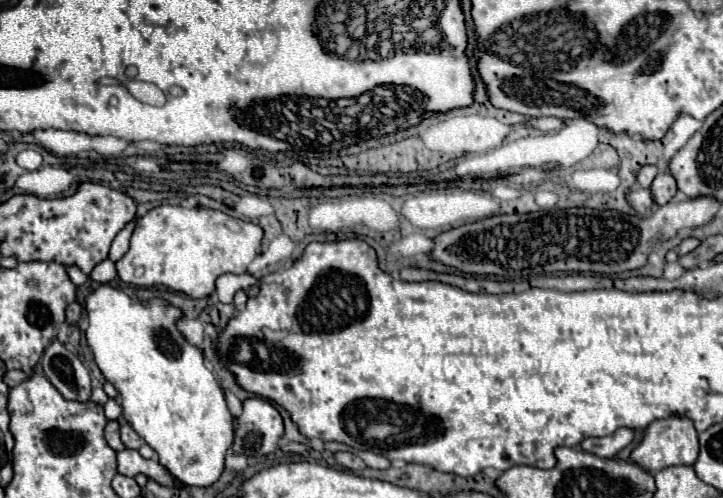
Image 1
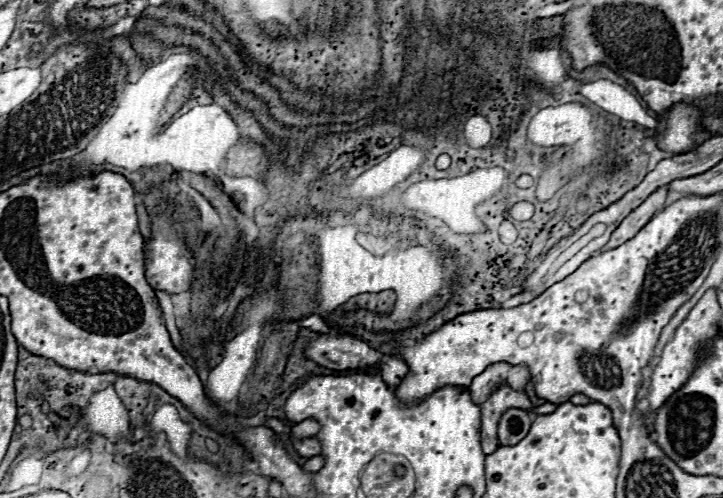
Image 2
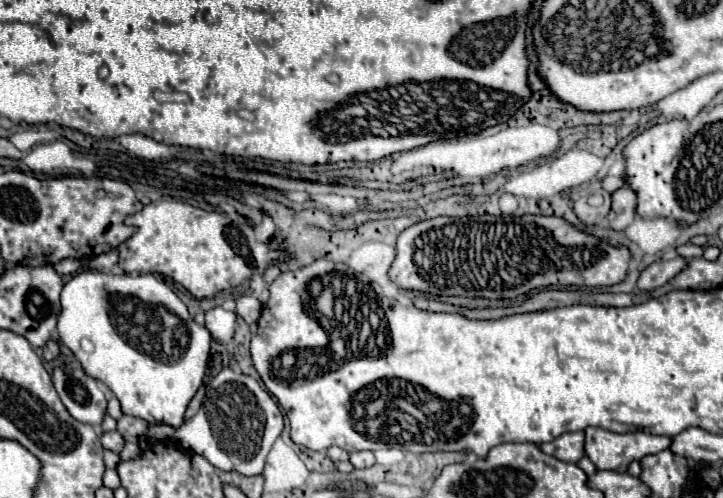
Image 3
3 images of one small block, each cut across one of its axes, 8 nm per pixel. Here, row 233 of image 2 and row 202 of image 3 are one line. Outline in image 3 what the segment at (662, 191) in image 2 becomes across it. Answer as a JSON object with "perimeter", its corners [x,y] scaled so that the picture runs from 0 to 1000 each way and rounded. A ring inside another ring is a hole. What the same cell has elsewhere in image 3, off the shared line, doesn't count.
{"perimeter":[[[858,378],[846,390],[846,422],[841,430],[844,454],[849,462],[863,462],[874,442],[880,442],[880,386],[871,378]]]}

